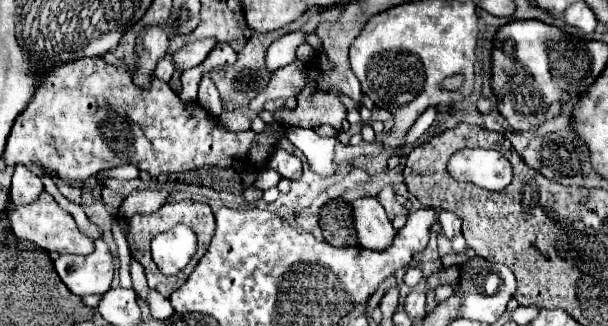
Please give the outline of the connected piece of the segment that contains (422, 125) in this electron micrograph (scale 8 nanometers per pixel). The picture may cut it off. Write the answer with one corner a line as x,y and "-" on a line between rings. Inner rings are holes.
428,108
428,110
418,118
418,122
416,122
416,124
412,126
412,130
408,132
408,142
402,146
402,150
408,150
408,148
414,146
414,142
434,124
436,114
438,114
438,108

